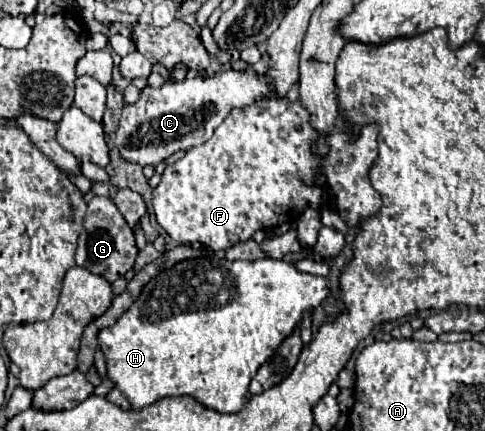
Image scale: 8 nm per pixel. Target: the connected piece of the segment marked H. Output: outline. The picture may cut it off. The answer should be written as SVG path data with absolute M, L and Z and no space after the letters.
M199 256L199 258L193 258L193 260L183 260L183 262L175 264L173 268L159 272L143 288L141 296L133 302L133 306L111 328L105 328L105 330L99 332L99 346L101 346L101 350L105 352L105 358L107 358L107 376L113 380L115 388L119 388L127 396L133 410L145 408L145 406L149 406L149 404L165 398L165 396L189 394L195 400L199 400L201 404L205 404L207 408L213 408L217 412L225 412L225 414L239 412L247 404L247 388L249 388L251 378L259 370L259 366L265 364L273 356L273 352L279 348L279 344L287 336L293 334L293 330L303 322L303 314L311 314L311 310L321 306L327 296L329 296L329 288L327 288L325 278L313 276L313 274L303 274L293 264L283 262L283 260L263 258L263 260L253 260L253 262L245 262L245 260L229 262L223 256Z

